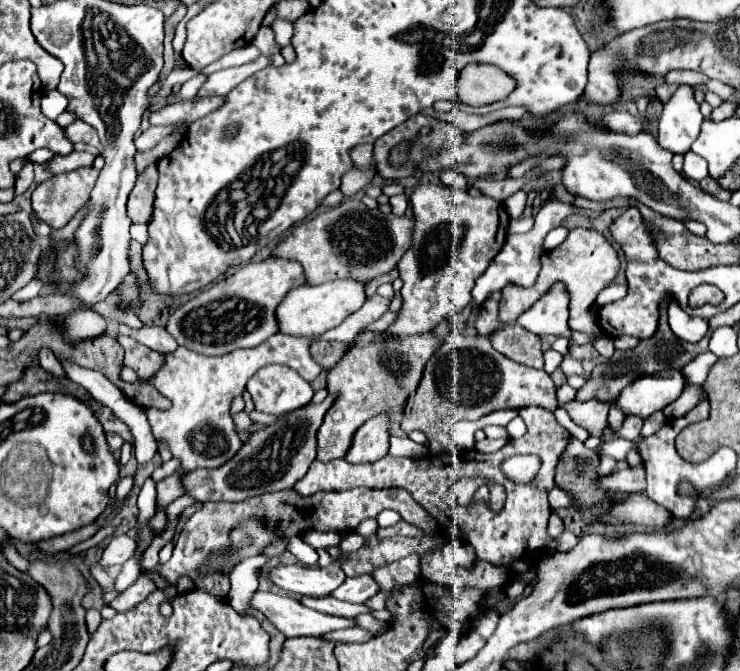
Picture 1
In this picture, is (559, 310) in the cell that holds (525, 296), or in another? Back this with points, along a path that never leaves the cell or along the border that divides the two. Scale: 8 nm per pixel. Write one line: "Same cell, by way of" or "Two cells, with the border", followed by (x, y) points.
Two cells, with the border (516, 322), (547, 291), (550, 291), (557, 283), (561, 282), (562, 286), (566, 287), (570, 297), (568, 325), (572, 331)

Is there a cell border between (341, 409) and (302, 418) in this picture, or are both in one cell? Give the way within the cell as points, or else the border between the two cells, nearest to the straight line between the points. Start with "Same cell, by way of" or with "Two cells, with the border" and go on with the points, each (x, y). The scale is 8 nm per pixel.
Two cells, with the border (316, 458), (316, 434), (319, 430), (319, 427), (323, 424), (325, 413), (329, 410), (329, 407), (331, 407), (334, 401), (334, 397), (329, 396)

